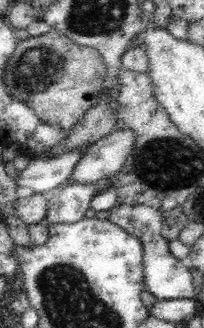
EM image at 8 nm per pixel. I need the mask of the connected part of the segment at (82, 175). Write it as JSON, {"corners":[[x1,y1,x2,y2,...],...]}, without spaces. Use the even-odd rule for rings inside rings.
{"corners":[[113,129,95,141,81,156,68,182,87,183,111,176,123,168,135,146,135,129]]}

